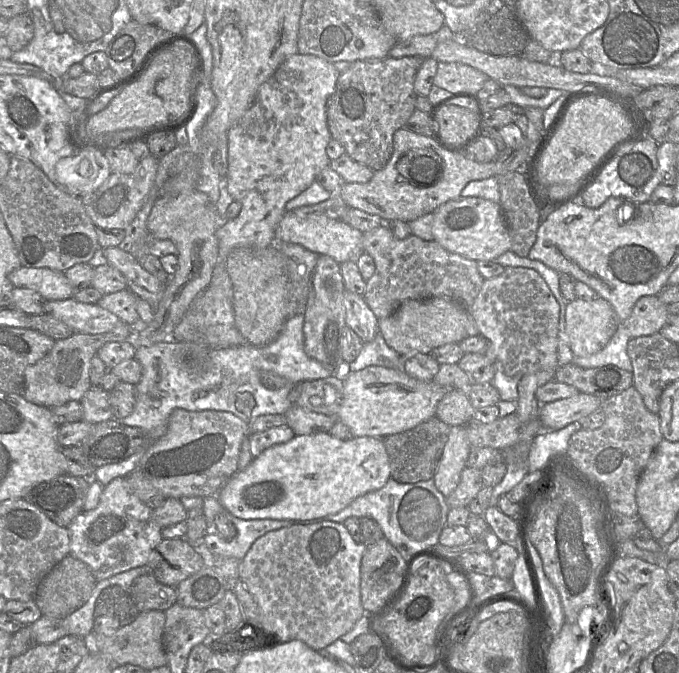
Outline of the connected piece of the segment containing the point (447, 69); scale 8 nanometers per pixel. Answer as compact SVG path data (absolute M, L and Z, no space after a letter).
M439 62L433 84L451 94L476 94L488 79L486 74L469 65Z

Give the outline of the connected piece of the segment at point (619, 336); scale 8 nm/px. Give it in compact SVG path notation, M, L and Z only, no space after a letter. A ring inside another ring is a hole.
M621 324L609 343L600 351L588 356L574 356L572 363L582 368L596 368L615 365L628 372L633 371L631 360L627 354L627 345L631 339L625 324Z

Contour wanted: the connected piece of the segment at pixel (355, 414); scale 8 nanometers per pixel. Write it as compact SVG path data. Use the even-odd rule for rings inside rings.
M368 366L357 372L350 372L344 380L343 403L336 420L348 426L354 437L376 437L383 439L386 436L410 430L436 416L436 408L439 401L450 389L457 388L446 388L434 381L425 382L417 380L401 369Z

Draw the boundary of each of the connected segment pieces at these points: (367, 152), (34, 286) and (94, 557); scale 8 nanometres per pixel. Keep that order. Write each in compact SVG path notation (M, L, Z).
M408 56L355 61L346 71L340 73L335 90L326 103L326 123L331 139L339 142L352 160L373 172L381 170L387 164L393 152L394 132L404 127L415 110L414 79L424 60L421 57Z
M19 267L8 275L16 288L28 288L39 293L47 301L73 298L77 292L64 272L49 268Z
M126 477L106 485L97 507L80 513L68 530L70 553L89 566L97 581L147 565L151 552L164 539L162 528L153 519L153 509L128 489Z

